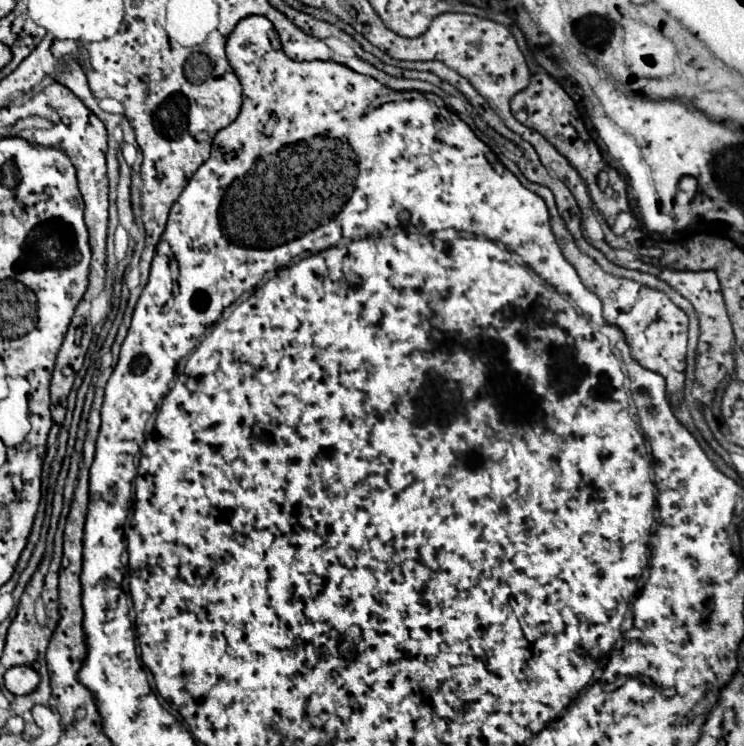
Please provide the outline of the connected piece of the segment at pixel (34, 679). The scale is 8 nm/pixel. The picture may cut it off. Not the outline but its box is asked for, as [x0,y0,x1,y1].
[5,666,39,694]

